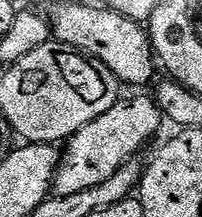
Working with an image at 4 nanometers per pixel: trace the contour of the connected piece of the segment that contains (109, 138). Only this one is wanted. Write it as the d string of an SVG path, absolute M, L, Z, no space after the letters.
M135 98L132 102L116 102L113 108L109 108L109 112L105 112L105 116L85 124L85 128L66 139L59 168L55 172L54 193L64 198L77 196L77 192L85 192L89 188L97 188L112 178L123 163L132 161L136 157L135 153L158 132L159 125L164 125L164 122L158 101Z

